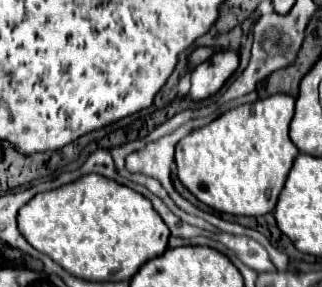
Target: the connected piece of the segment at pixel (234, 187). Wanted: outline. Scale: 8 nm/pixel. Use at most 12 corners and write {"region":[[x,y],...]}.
{"region":[[295,99],[239,105],[175,151],[207,207],[275,209]]}

